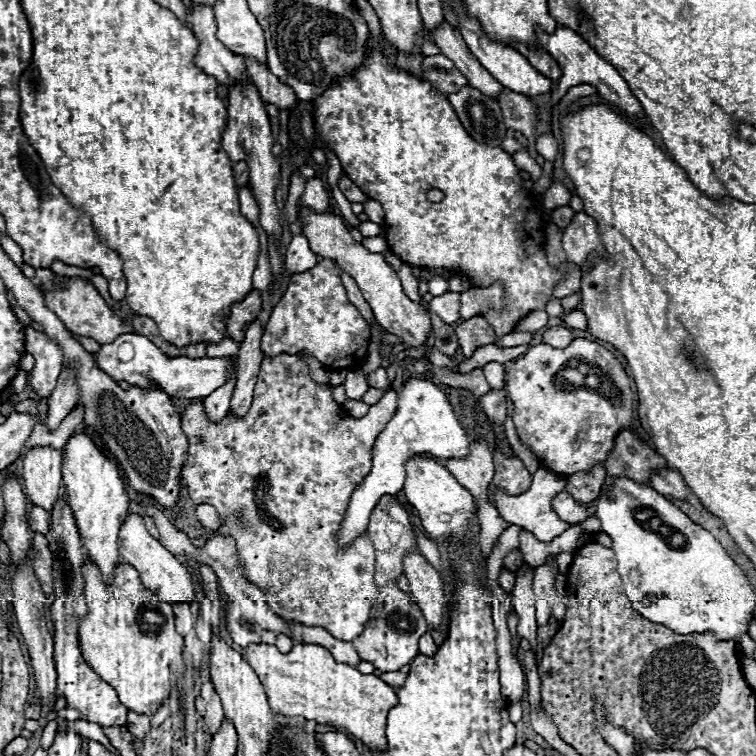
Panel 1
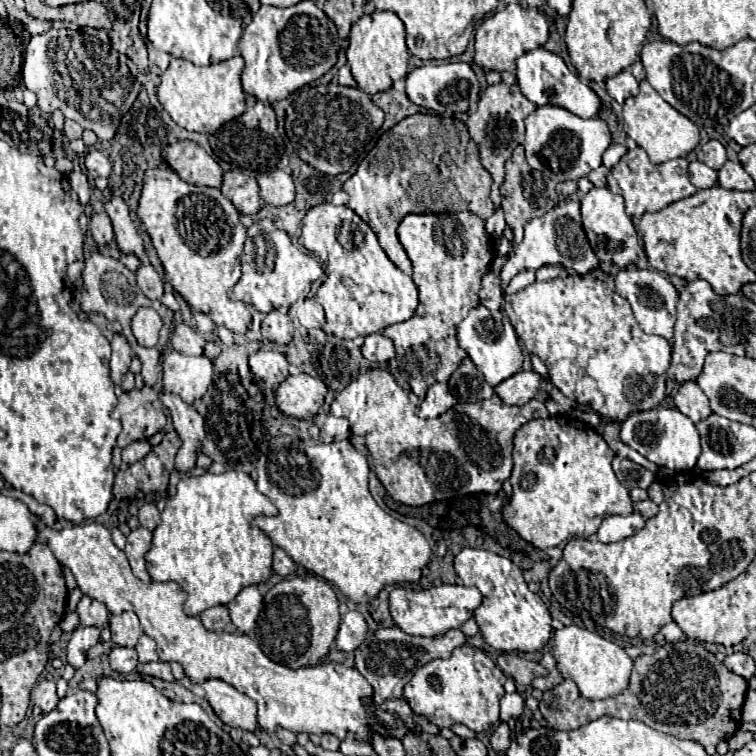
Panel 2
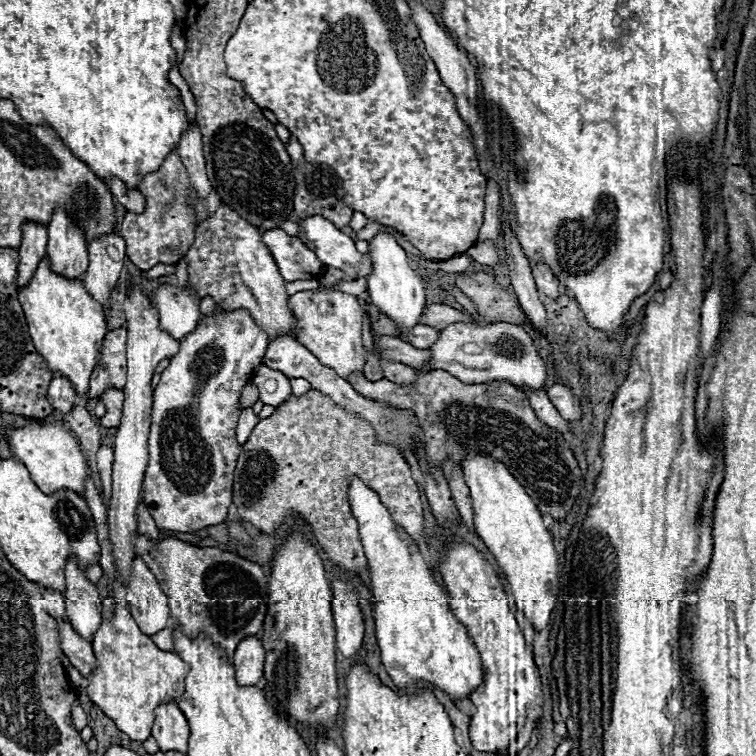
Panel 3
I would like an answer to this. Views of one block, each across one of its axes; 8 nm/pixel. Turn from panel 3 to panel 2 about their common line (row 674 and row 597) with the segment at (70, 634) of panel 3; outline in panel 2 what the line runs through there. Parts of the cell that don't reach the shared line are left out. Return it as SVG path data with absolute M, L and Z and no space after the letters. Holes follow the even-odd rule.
M82 596L78 604L78 616L82 626L96 626L96 628L108 628L108 610L102 602L96 602L88 596Z

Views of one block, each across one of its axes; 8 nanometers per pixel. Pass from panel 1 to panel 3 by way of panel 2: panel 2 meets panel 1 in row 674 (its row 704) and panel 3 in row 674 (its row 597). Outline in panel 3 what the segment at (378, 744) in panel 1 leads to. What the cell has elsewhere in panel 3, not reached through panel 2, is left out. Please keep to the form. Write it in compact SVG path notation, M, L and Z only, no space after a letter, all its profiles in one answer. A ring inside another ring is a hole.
M116 604L116 618L108 620L102 614L100 628L92 634L92 650L96 656L96 670L88 676L88 698L110 716L116 726L136 742L144 742L150 736L154 722L152 710L160 702L174 700L176 692L182 694L188 666L172 652L162 652L156 644L140 632L128 608Z

